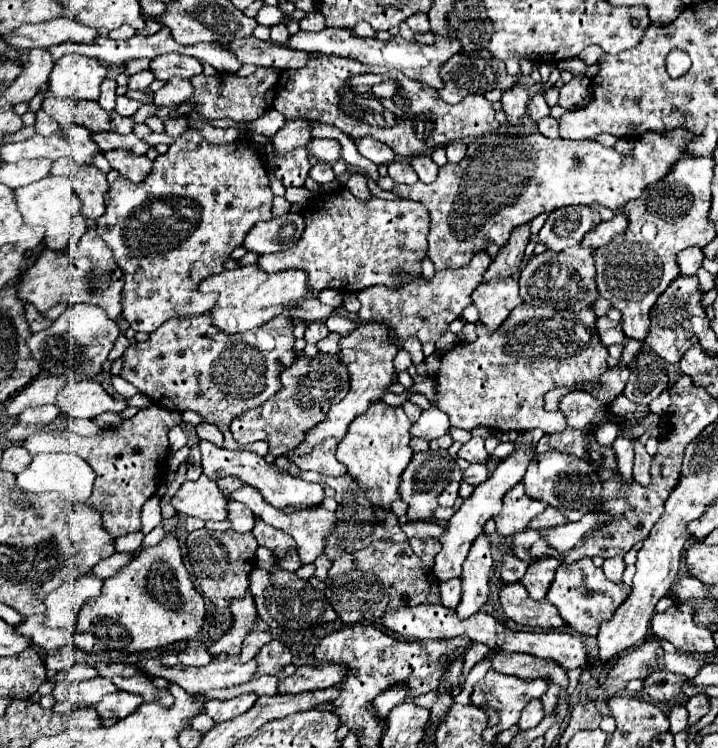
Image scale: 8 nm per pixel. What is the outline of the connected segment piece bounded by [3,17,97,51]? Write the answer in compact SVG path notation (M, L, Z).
M57 17L51 21L43 21L41 25L23 25L15 29L15 33L9 33L3 37L3 41L17 49L33 49L33 47L51 47L59 45L63 41L75 41L75 43L91 43L97 37L95 29L89 29L81 23L75 23L67 17Z

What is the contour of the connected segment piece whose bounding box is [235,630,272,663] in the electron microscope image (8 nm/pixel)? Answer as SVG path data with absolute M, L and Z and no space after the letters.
M252 630L251 633L245 637L245 641L243 641L243 651L239 653L239 657L235 657L235 661L245 663L249 657L255 657L255 655L259 653L259 649L271 640L272 636L270 633Z

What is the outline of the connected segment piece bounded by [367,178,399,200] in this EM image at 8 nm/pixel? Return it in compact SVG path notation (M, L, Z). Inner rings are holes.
M369 178L369 180L367 180L367 185L368 185L368 188L369 188L372 196L383 198L386 200L399 199L399 197L397 195L395 195L394 193L391 193L391 191L386 191L386 190L381 189L377 185L377 183L374 182L371 178Z

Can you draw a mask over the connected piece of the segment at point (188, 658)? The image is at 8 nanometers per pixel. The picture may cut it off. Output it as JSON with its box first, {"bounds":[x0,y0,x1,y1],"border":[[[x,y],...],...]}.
{"bounds":[179,645,213,667],"border":[[[199,645],[199,647],[193,647],[193,649],[187,649],[187,651],[179,653],[179,663],[181,663],[181,665],[203,667],[203,665],[209,665],[211,659],[213,659],[213,657],[207,653],[207,647],[205,647],[205,645]]]}

